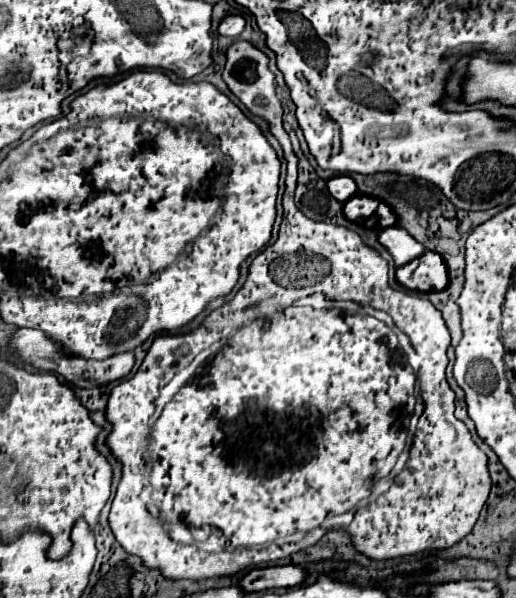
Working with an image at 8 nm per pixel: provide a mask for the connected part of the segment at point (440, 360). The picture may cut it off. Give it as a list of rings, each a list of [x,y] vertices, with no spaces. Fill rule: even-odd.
[[[238,40],[238,42],[234,42],[234,44],[232,44],[232,46],[230,46],[230,48],[228,48],[228,52],[226,52],[226,58],[228,58],[228,60],[226,60],[226,68],[224,68],[224,72],[222,72],[222,78],[224,78],[224,82],[226,82],[226,84],[228,84],[228,88],[230,88],[230,92],[232,92],[232,94],[234,94],[234,96],[236,96],[236,98],[238,98],[238,100],[240,100],[240,102],[242,102],[242,104],[244,104],[244,106],[246,106],[246,108],[248,108],[248,110],[250,110],[250,112],[252,112],[252,114],[254,114],[254,116],[260,116],[260,118],[264,118],[264,120],[266,120],[266,122],[268,122],[268,126],[270,126],[270,134],[272,134],[272,136],[274,136],[274,138],[276,138],[276,140],[278,140],[278,142],[280,142],[280,146],[282,146],[282,150],[284,150],[284,158],[286,158],[286,162],[288,162],[288,172],[286,172],[286,190],[284,190],[284,196],[282,196],[282,204],[284,204],[284,220],[282,220],[282,224],[280,224],[280,232],[278,232],[278,240],[276,240],[276,242],[274,242],[274,244],[272,244],[272,246],[266,246],[266,248],[264,248],[264,250],[262,250],[262,252],[260,252],[260,254],[258,254],[258,256],[256,256],[256,258],[254,258],[254,260],[252,260],[252,262],[250,262],[250,266],[248,266],[248,278],[246,278],[246,282],[244,282],[244,286],[242,286],[242,288],[240,288],[240,290],[238,290],[238,292],[236,292],[236,294],[234,294],[234,298],[232,298],[232,300],[228,300],[228,302],[224,302],[224,304],[222,304],[222,306],[220,306],[220,308],[216,308],[216,310],[212,310],[212,312],[210,312],[210,314],[208,314],[208,316],[206,316],[206,318],[204,318],[204,320],[202,320],[202,324],[200,324],[200,326],[198,326],[198,328],[194,328],[194,330],[190,330],[190,332],[186,332],[186,334],[158,334],[158,336],[156,336],[156,338],[154,338],[154,342],[152,342],[152,346],[150,346],[150,350],[148,350],[148,354],[146,354],[146,358],[144,358],[144,362],[142,362],[142,366],[140,366],[140,370],[138,370],[138,372],[136,372],[136,374],[134,374],[134,376],[132,376],[132,378],[130,378],[130,380],[126,380],[126,382],[122,382],[122,384],[118,384],[118,386],[116,386],[116,388],[114,388],[114,390],[112,390],[112,394],[110,394],[110,400],[108,400],[108,408],[106,408],[106,418],[108,418],[108,420],[110,420],[110,422],[112,422],[112,432],[110,432],[110,436],[108,436],[108,446],[110,446],[110,448],[112,448],[112,452],[114,452],[114,456],[116,456],[116,458],[118,458],[118,460],[120,460],[120,462],[122,462],[122,466],[124,466],[124,468],[122,468],[122,480],[120,480],[120,486],[118,486],[118,492],[116,492],[116,496],[114,496],[114,500],[112,500],[112,505],[111,505],[111,510],[110,510],[110,514],[109,514],[109,517],[108,517],[108,521],[109,521],[109,525],[110,525],[110,528],[112,528],[112,532],[114,532],[114,536],[116,536],[116,540],[118,540],[118,542],[120,542],[120,544],[122,544],[122,546],[124,546],[124,550],[126,550],[126,552],[130,552],[130,554],[138,554],[138,556],[140,556],[140,558],[142,558],[142,560],[144,560],[144,564],[146,564],[146,566],[150,566],[150,568],[158,568],[158,570],[162,570],[162,574],[164,574],[164,576],[166,576],[166,578],[210,578],[210,576],[214,576],[214,574],[218,574],[218,572],[216,572],[216,570],[224,570],[224,572],[222,572],[222,574],[226,574],[226,568],[228,568],[228,566],[224,566],[224,568],[216,568],[216,564],[210,564],[210,562],[216,562],[216,560],[218,560],[218,558],[216,558],[216,554],[206,554],[206,552],[202,552],[202,550],[198,550],[198,546],[194,546],[194,544],[182,544],[182,542],[176,542],[176,540],[192,540],[192,536],[194,536],[194,538],[196,538],[196,540],[210,540],[210,542],[214,542],[214,544],[220,544],[220,546],[226,546],[226,548],[250,548],[250,546],[258,546],[258,544],[266,544],[266,543],[267,543],[267,544],[268,544],[268,543],[269,543],[269,545],[271,545],[271,544],[277,544],[277,545],[282,545],[282,544],[284,544],[284,543],[287,543],[287,542],[284,542],[284,538],[294,538],[294,536],[298,536],[298,538],[303,538],[303,535],[304,535],[304,534],[307,534],[307,533],[308,533],[308,532],[310,532],[310,530],[314,530],[314,528],[318,528],[318,527],[322,527],[322,528],[324,528],[324,529],[326,529],[326,530],[330,530],[330,529],[334,529],[334,514],[342,514],[342,512],[346,512],[346,510],[350,510],[350,508],[352,508],[352,506],[356,506],[356,504],[358,504],[358,502],[360,502],[360,500],[364,500],[364,498],[368,498],[368,496],[370,496],[370,500],[371,500],[371,501],[374,501],[374,502],[370,502],[370,504],[368,504],[368,506],[364,506],[364,508],[360,508],[360,510],[358,510],[358,512],[356,512],[356,513],[355,513],[355,514],[354,514],[354,518],[353,518],[353,520],[352,520],[352,522],[350,522],[350,524],[349,524],[349,525],[348,525],[348,526],[346,526],[346,532],[348,532],[348,534],[350,534],[350,536],[352,536],[352,542],[354,542],[354,546],[356,546],[356,550],[358,550],[358,552],[362,552],[362,554],[366,554],[366,556],[368,556],[368,558],[372,558],[372,560],[388,560],[388,558],[398,558],[398,556],[408,556],[408,554],[418,554],[418,552],[424,552],[424,550],[444,550],[444,548],[450,548],[450,546],[454,546],[454,544],[456,544],[456,542],[460,542],[460,540],[462,540],[462,538],[464,538],[464,536],[468,536],[468,534],[470,534],[470,532],[472,532],[472,526],[474,526],[474,522],[476,522],[476,520],[478,520],[478,514],[480,514],[480,510],[482,510],[482,506],[484,506],[484,502],[486,502],[486,498],[488,498],[488,492],[490,492],[490,474],[488,474],[488,456],[486,456],[486,454],[484,454],[484,452],[482,452],[482,450],[480,450],[480,448],[478,448],[478,446],[476,446],[476,442],[474,442],[474,440],[472,440],[472,434],[470,434],[470,430],[468,430],[468,428],[466,428],[466,426],[464,426],[464,424],[462,424],[462,422],[460,422],[460,420],[456,420],[456,416],[454,416],[454,392],[452,392],[452,390],[450,390],[450,386],[448,386],[448,382],[446,382],[446,374],[444,374],[444,370],[446,370],[446,364],[448,364],[448,358],[446,358],[446,350],[448,350],[448,346],[450,346],[450,332],[448,332],[448,328],[446,328],[446,324],[444,324],[444,318],[442,318],[442,314],[440,314],[440,312],[438,312],[438,310],[436,310],[436,308],[434,308],[434,306],[432,306],[432,302],[428,302],[428,300],[424,300],[424,298],[418,298],[418,296],[410,296],[410,294],[406,294],[406,292],[398,292],[398,290],[392,290],[392,288],[390,288],[390,286],[388,286],[388,264],[386,264],[386,260],[384,260],[384,258],[382,258],[382,256],[380,256],[380,254],[378,254],[378,252],[374,252],[374,250],[372,250],[372,248],[368,248],[368,246],[366,246],[366,244],[364,244],[364,242],[362,242],[362,238],[360,238],[360,236],[358,236],[358,234],[356,234],[356,232],[352,232],[352,230],[348,230],[348,228],[344,228],[344,226],[334,226],[334,224],[326,224],[326,222],[314,222],[314,220],[310,220],[310,218],[306,218],[306,216],[302,216],[302,212],[300,212],[300,210],[298,210],[298,208],[296,208],[296,206],[294,206],[294,188],[296,188],[296,166],[298,166],[298,158],[296,158],[296,154],[294,154],[294,152],[292,152],[292,146],[290,146],[290,138],[288,138],[288,134],[286,134],[286,130],[284,130],[284,128],[282,128],[282,104],[280,104],[280,100],[278,100],[278,96],[276,96],[276,84],[274,84],[274,78],[276,78],[276,76],[274,76],[274,74],[272,74],[272,72],[270,72],[270,68],[268,68],[268,56],[266,56],[266,54],[264,54],[264,52],[262,52],[262,50],[258,50],[258,48],[256,48],[256,46],[252,46],[252,44],[250,44],[250,42],[244,42],[244,40]],[[340,300],[344,300],[344,301],[346,301],[346,300],[348,300],[348,301],[350,301],[350,302],[356,302],[356,304],[360,304],[360,306],[367,306],[367,307],[366,307],[366,308],[365,308],[365,309],[364,309],[364,311],[365,311],[365,312],[366,312],[366,313],[367,313],[367,314],[364,314],[364,312],[354,312],[354,314],[344,314],[344,312],[342,312],[342,311],[340,311],[340,308],[338,308],[338,307],[337,307],[337,302],[338,302],[338,301],[340,301]],[[208,346],[211,346],[211,348],[216,348],[216,353],[217,353],[217,352],[218,352],[218,354],[214,354],[214,356],[212,356],[212,358],[210,358],[210,360],[206,360],[206,364],[202,364],[202,366],[200,366],[200,368],[198,368],[198,372],[195,372],[195,371],[190,371],[190,370],[183,370],[183,371],[181,371],[181,372],[180,372],[180,368],[184,368],[184,366],[188,366],[188,364],[190,364],[190,362],[192,362],[192,360],[194,360],[194,356],[196,356],[196,354],[198,354],[198,352],[202,352],[202,350],[204,350],[204,348],[208,348]],[[155,421],[156,421],[156,424],[154,424],[154,426],[152,426],[152,442],[150,442],[150,452],[152,452],[152,456],[154,456],[154,458],[156,458],[156,462],[154,462],[154,468],[152,468],[152,467],[153,467],[153,465],[152,465],[152,464],[153,464],[153,463],[151,463],[151,469],[152,469],[152,472],[150,472],[150,484],[152,484],[152,486],[154,486],[154,492],[152,492],[152,487],[151,487],[151,486],[150,486],[150,484],[149,484],[149,483],[147,483],[147,485],[146,485],[146,486],[147,486],[147,487],[145,487],[145,489],[144,489],[144,491],[142,491],[142,481],[144,481],[144,480],[146,480],[146,479],[147,479],[147,478],[148,478],[148,473],[147,473],[147,475],[146,475],[146,468],[145,468],[145,466],[144,466],[144,465],[145,465],[145,459],[144,459],[144,454],[146,454],[146,452],[147,452],[147,449],[148,449],[148,445],[149,445],[149,438],[150,438],[150,431],[151,431],[151,426],[150,426],[150,425],[152,425],[152,424],[153,424],[153,423],[154,423],[154,422],[155,422]],[[148,510],[149,510],[149,511],[150,511],[150,512],[151,512],[151,513],[152,513],[152,514],[153,514],[153,515],[155,515],[155,513],[156,513],[156,515],[158,515],[158,514],[159,514],[159,512],[162,512],[162,514],[160,514],[160,516],[162,516],[162,518],[164,518],[164,520],[178,520],[178,518],[182,518],[182,520],[184,520],[184,522],[186,522],[186,524],[188,524],[188,526],[190,526],[190,530],[192,530],[192,535],[191,535],[191,533],[190,533],[190,530],[189,530],[189,529],[188,529],[188,528],[187,528],[187,526],[186,526],[186,525],[185,525],[185,523],[181,523],[181,524],[173,524],[173,527],[172,527],[172,528],[169,528],[169,529],[170,529],[170,530],[171,530],[171,531],[166,531],[166,530],[164,530],[164,522],[162,522],[162,520],[160,520],[160,518],[158,518],[158,516],[152,516],[152,514],[150,514],[150,512],[148,512]]]

